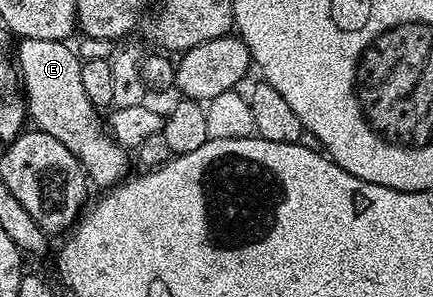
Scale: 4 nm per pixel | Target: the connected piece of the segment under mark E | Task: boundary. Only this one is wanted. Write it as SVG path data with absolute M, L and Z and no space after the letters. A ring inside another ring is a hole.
M22 39L18 44L17 72L21 78L23 96L27 99L27 116L34 128L59 139L78 157L84 172L94 184L96 181L102 187L118 185L128 176L129 153L114 140L104 122L99 122L100 110L89 103L89 94L85 92L81 80L83 61L78 52L72 46L70 49L67 41Z

